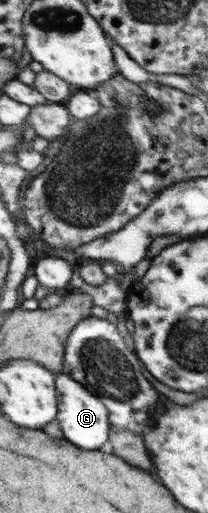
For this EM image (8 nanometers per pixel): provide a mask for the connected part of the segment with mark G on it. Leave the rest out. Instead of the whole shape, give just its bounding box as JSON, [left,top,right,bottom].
[56,372,111,450]

